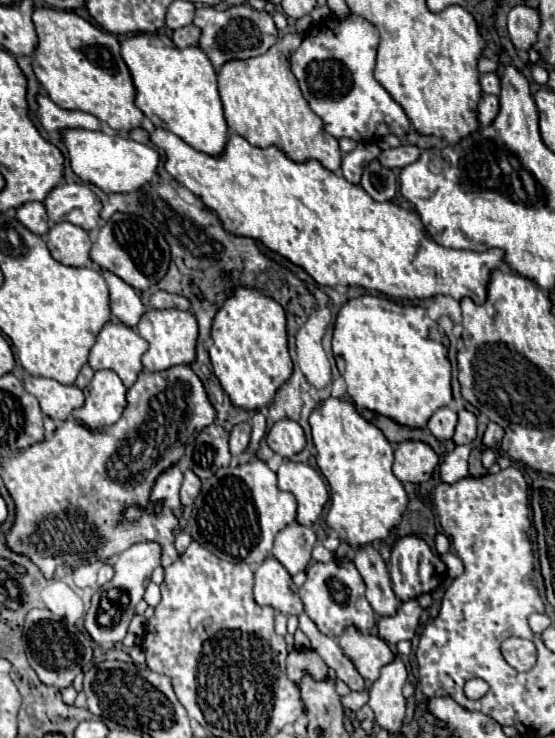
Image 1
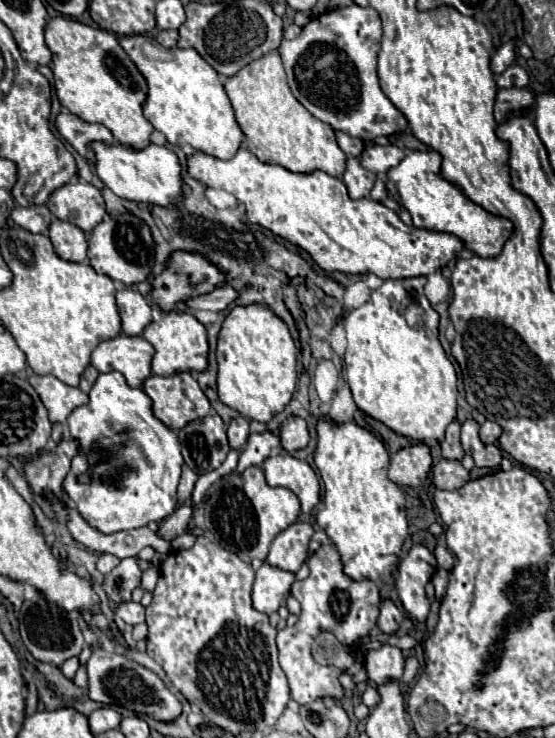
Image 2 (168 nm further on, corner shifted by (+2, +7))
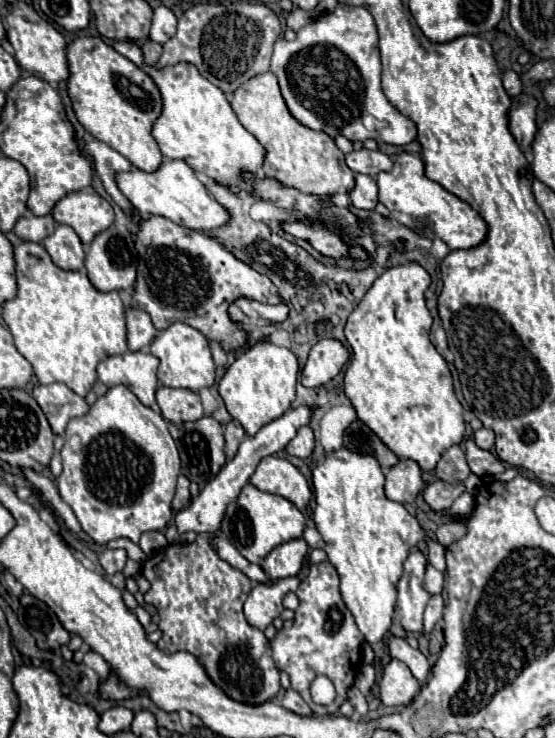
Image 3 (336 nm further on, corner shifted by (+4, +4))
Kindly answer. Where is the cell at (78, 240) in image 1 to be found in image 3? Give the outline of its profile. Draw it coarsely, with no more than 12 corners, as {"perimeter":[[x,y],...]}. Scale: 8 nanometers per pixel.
{"perimeter":[[71,226],[43,240],[63,270],[81,270],[85,250]]}

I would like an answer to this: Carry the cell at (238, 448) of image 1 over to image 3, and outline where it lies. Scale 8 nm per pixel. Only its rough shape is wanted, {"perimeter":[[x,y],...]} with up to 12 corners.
{"perimeter":[[237,420],[225,426],[225,454],[229,460],[245,438]]}

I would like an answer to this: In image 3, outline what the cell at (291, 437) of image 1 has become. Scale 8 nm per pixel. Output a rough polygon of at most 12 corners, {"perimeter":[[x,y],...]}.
{"perimeter":[[309,426],[299,428],[287,444],[287,454],[307,458],[313,452],[315,438]]}

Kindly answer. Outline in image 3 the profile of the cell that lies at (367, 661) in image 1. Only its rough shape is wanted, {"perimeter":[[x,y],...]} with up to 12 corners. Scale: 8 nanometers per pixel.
{"perimeter":[[397,658],[379,680],[385,706],[403,706],[419,692],[419,682]]}

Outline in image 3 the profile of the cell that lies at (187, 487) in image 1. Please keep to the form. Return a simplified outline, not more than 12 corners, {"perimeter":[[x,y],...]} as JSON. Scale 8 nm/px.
{"perimeter":[[179,476],[173,510],[189,504],[189,480]]}

